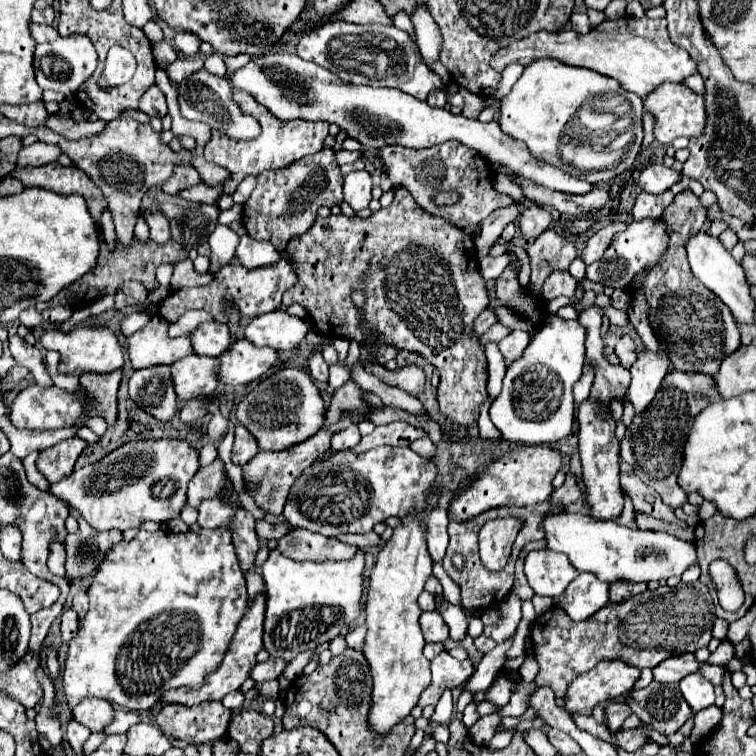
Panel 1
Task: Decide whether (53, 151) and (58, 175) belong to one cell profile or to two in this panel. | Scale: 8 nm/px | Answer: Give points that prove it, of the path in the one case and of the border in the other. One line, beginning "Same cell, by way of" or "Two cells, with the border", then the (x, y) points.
Two cells, with the border (15, 169), (27, 168), (30, 166), (43, 166), (44, 164), (51, 164), (52, 162), (57, 162)

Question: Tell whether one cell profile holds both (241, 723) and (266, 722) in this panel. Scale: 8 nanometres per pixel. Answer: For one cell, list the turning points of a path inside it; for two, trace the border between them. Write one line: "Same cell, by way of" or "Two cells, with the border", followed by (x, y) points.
Same cell, by way of (253, 717)

